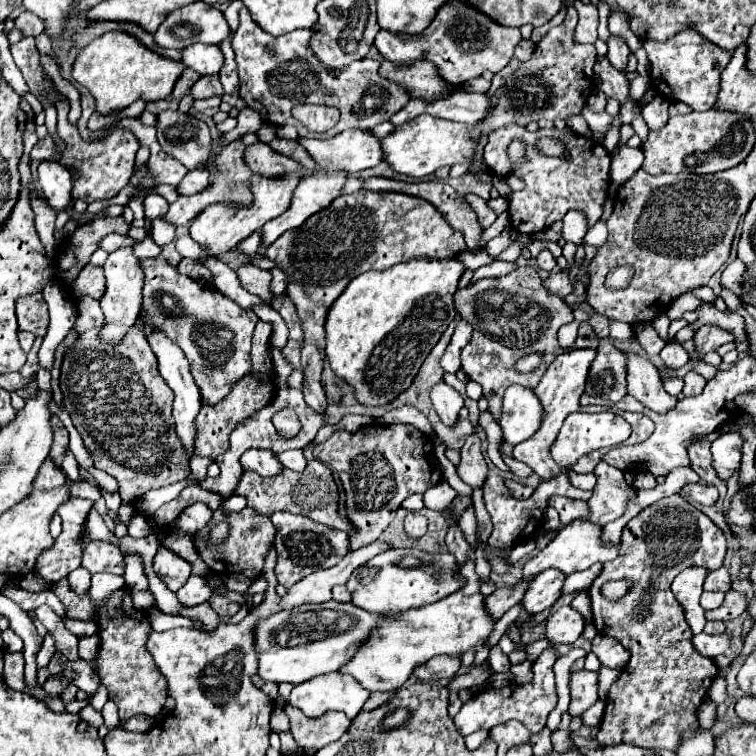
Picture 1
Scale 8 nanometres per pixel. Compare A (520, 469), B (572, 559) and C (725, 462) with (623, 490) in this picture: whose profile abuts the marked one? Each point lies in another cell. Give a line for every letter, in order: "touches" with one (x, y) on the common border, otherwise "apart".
A: apart
B: touches (596, 521)
C: apart

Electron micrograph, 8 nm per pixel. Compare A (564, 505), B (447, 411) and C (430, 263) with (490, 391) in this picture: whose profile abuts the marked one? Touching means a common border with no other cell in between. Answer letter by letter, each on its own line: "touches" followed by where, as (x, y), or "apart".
A: apart
B: apart
C: touches (453, 299)

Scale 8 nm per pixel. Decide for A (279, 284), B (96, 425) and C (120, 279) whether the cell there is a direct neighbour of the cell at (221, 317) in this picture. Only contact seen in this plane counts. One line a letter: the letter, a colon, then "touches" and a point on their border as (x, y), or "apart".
A: apart
B: touches (143, 329)
C: touches (141, 288)

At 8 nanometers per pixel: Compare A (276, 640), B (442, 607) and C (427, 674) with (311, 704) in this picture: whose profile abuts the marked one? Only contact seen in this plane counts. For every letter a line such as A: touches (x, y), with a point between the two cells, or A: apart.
A: touches (316, 676)
B: touches (356, 680)
C: apart

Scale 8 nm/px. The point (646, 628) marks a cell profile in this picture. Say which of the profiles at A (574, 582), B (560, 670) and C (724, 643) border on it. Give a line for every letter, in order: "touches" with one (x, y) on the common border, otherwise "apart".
A: touches (596, 577)
B: apart
C: touches (699, 649)

